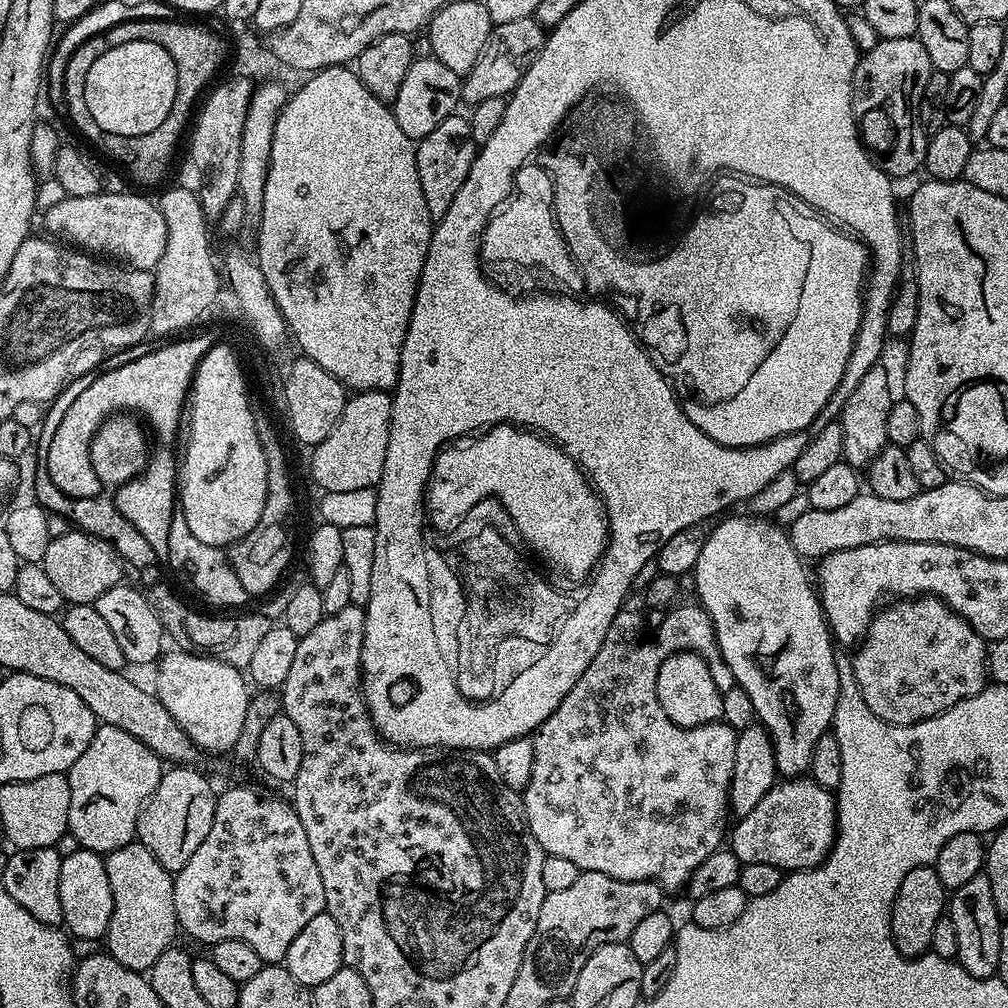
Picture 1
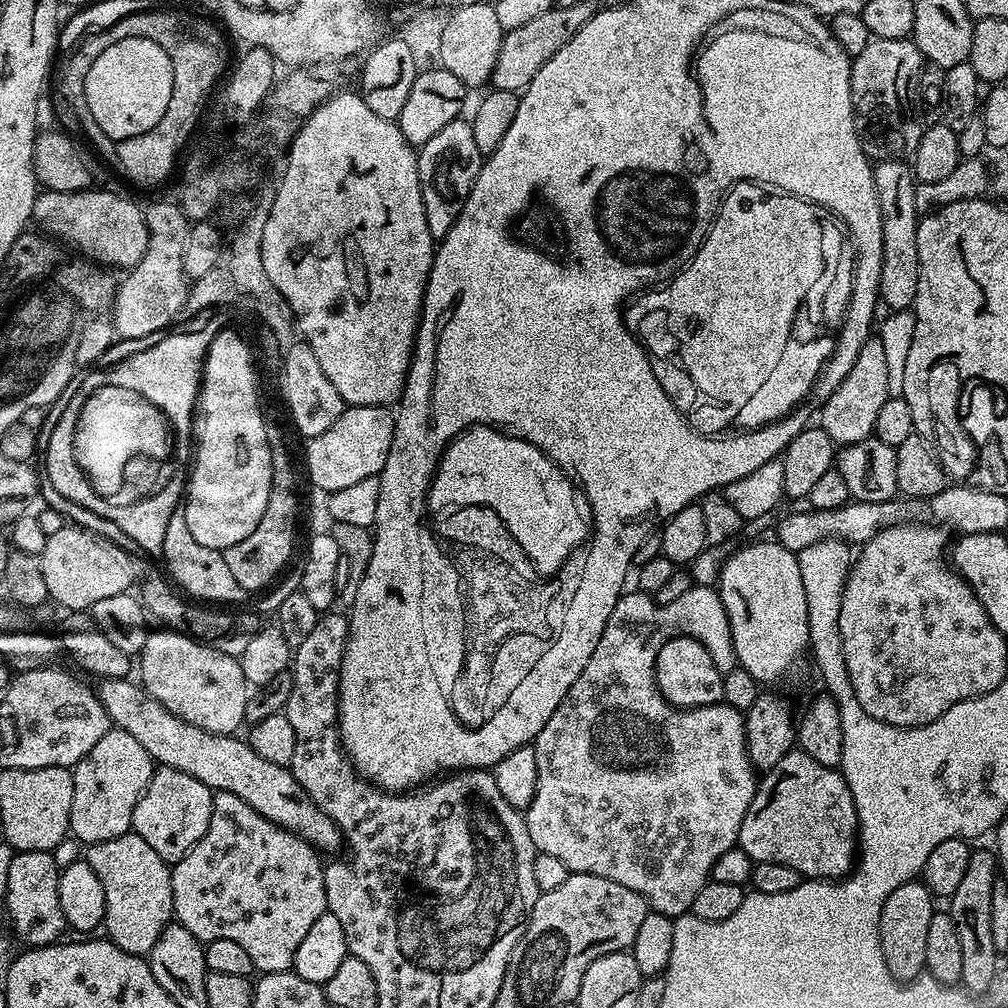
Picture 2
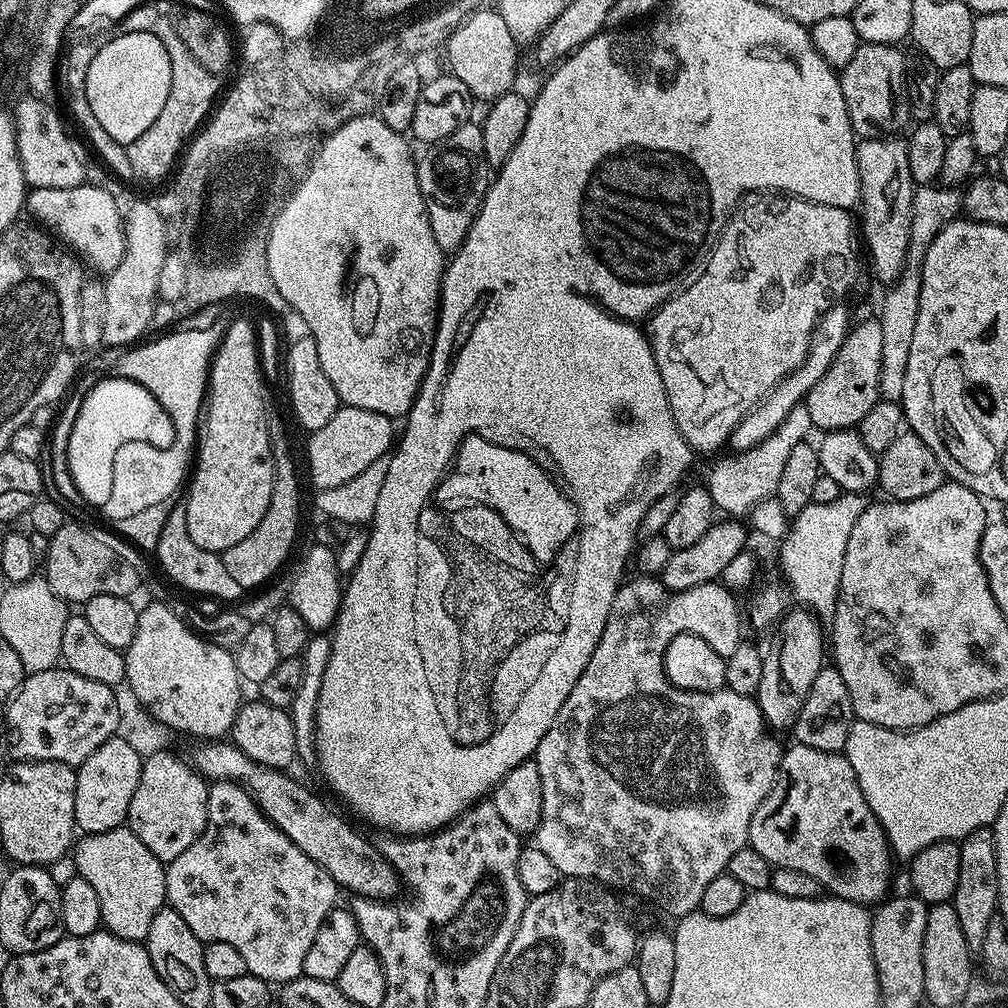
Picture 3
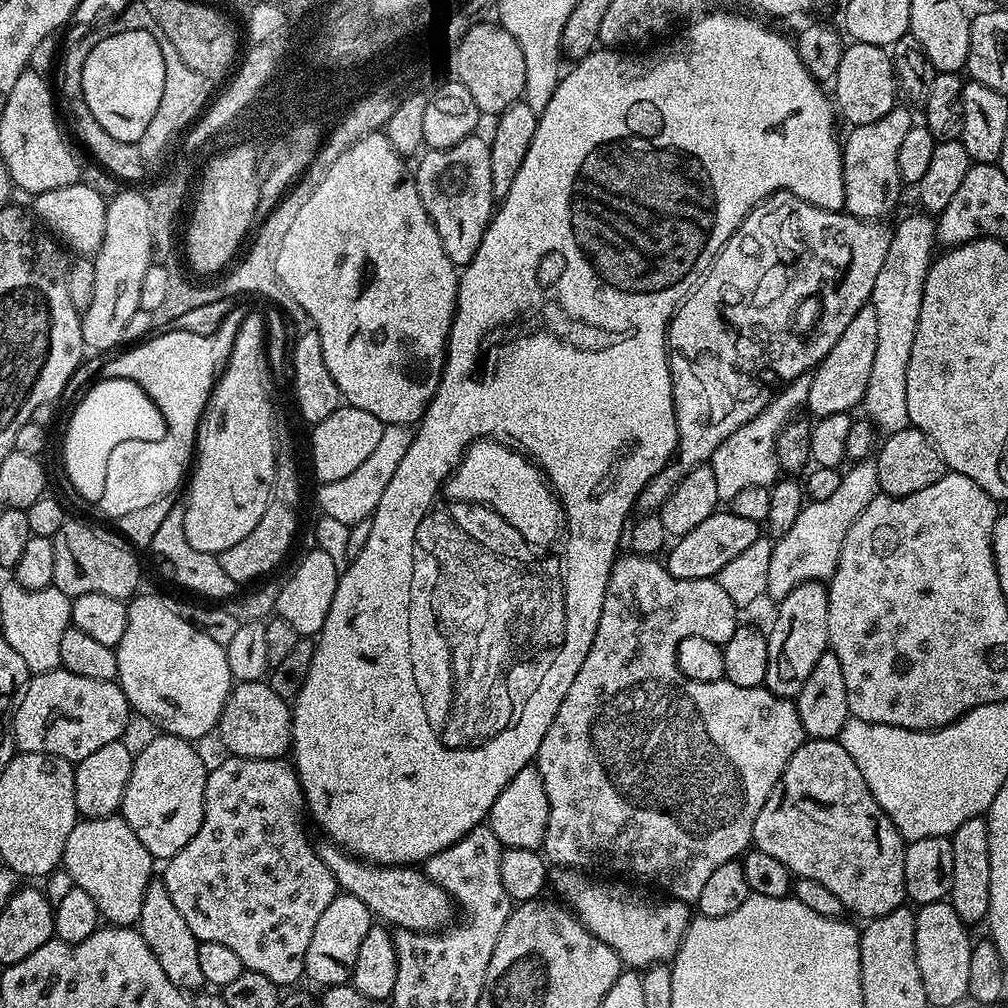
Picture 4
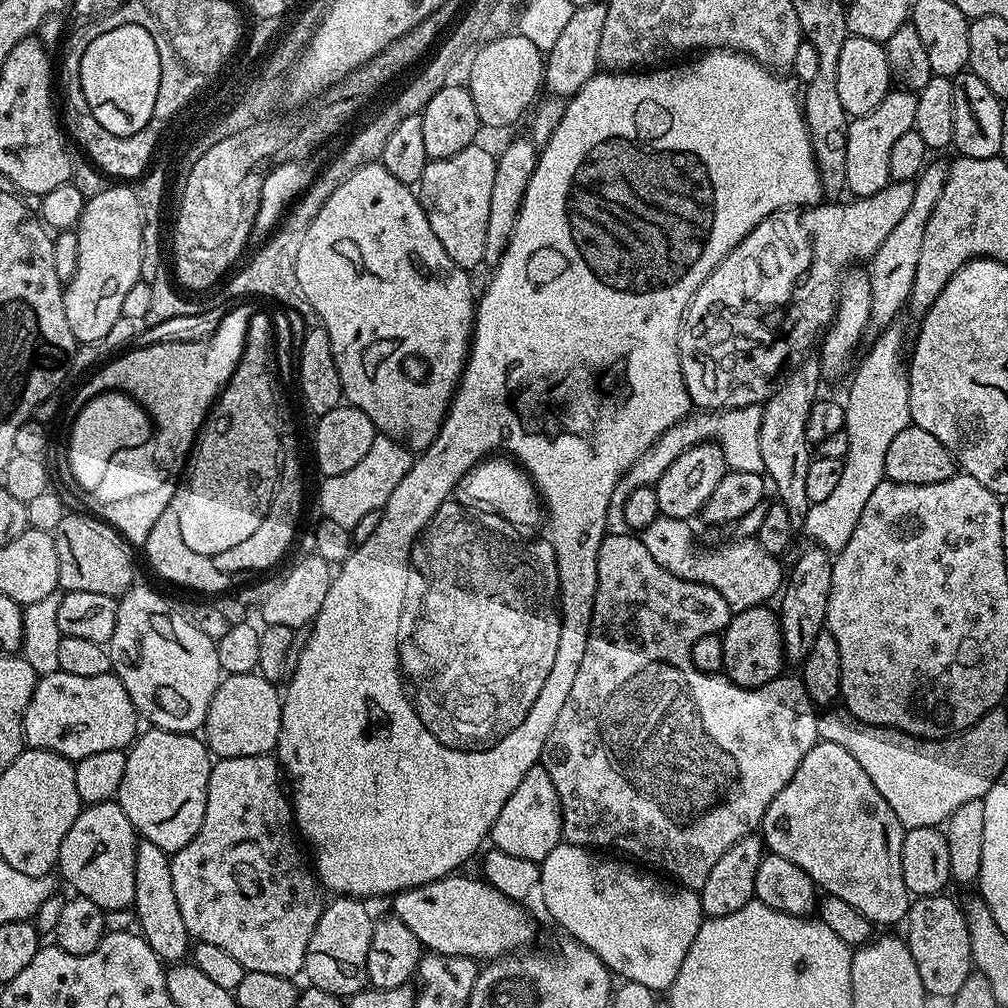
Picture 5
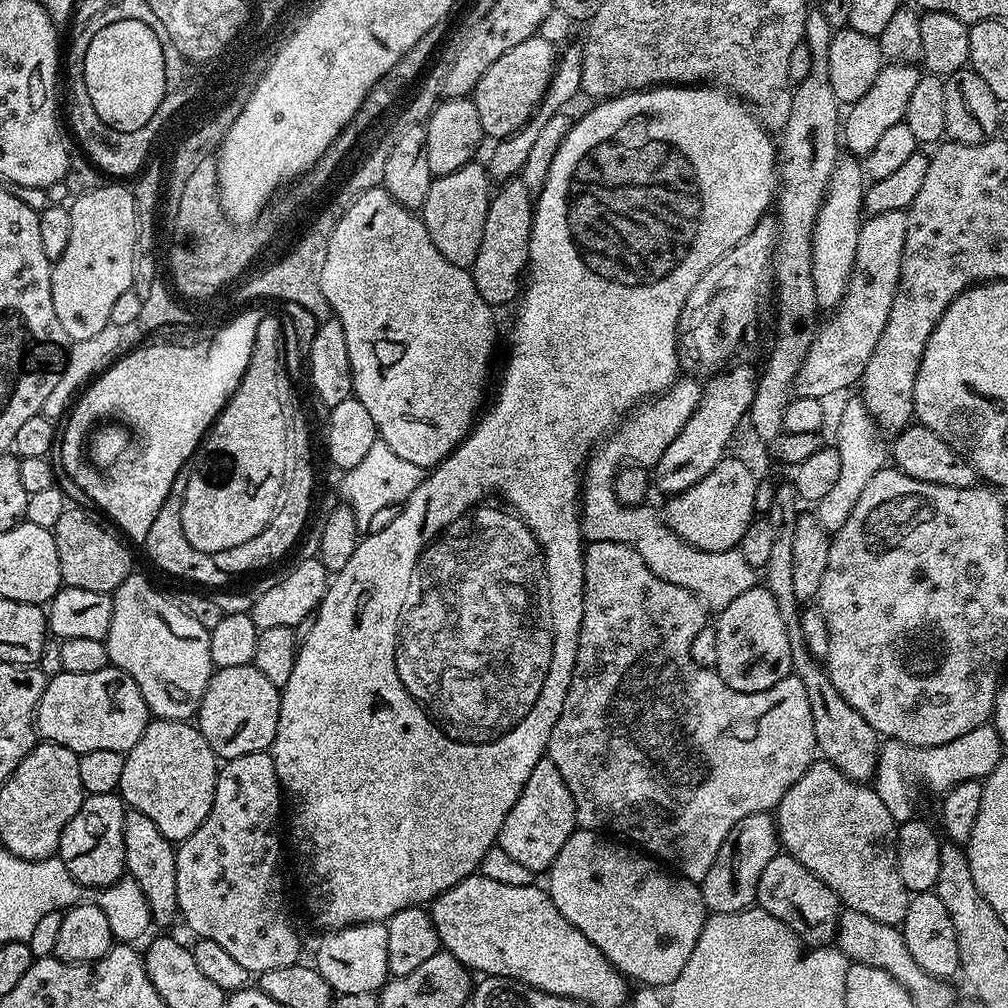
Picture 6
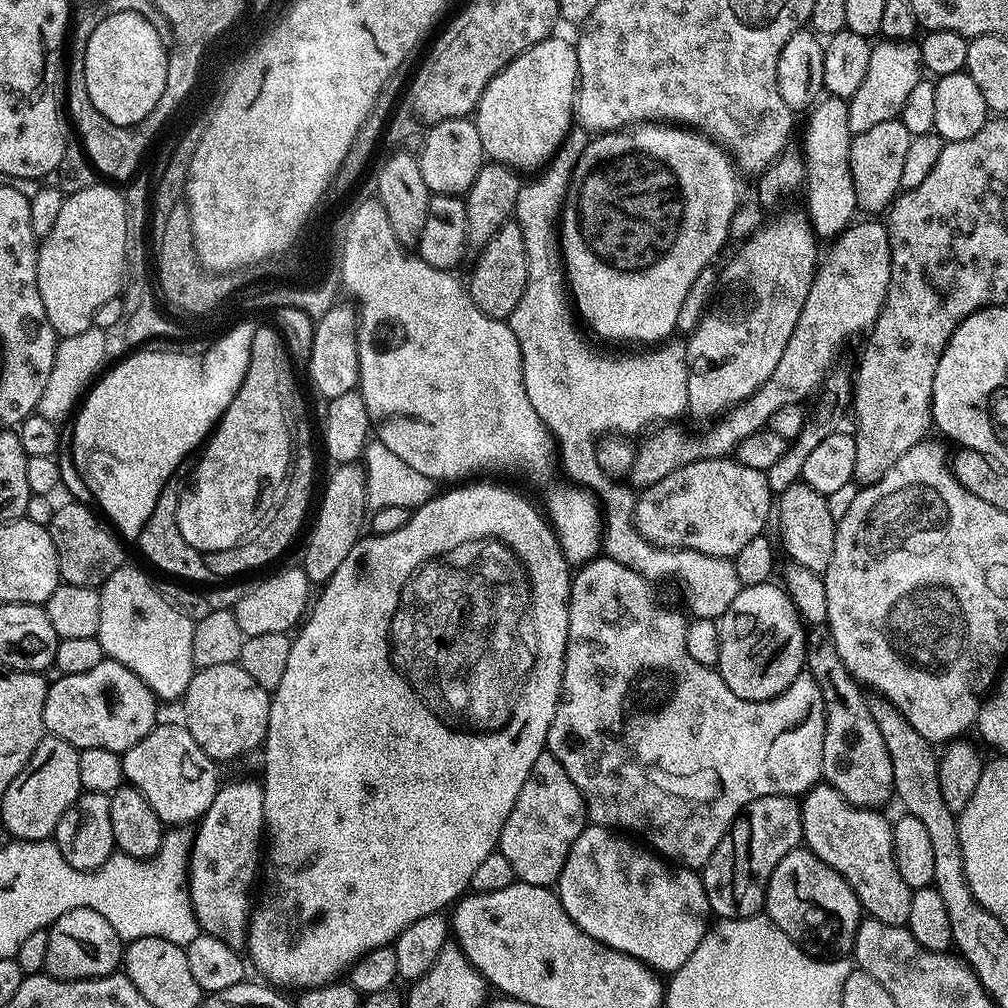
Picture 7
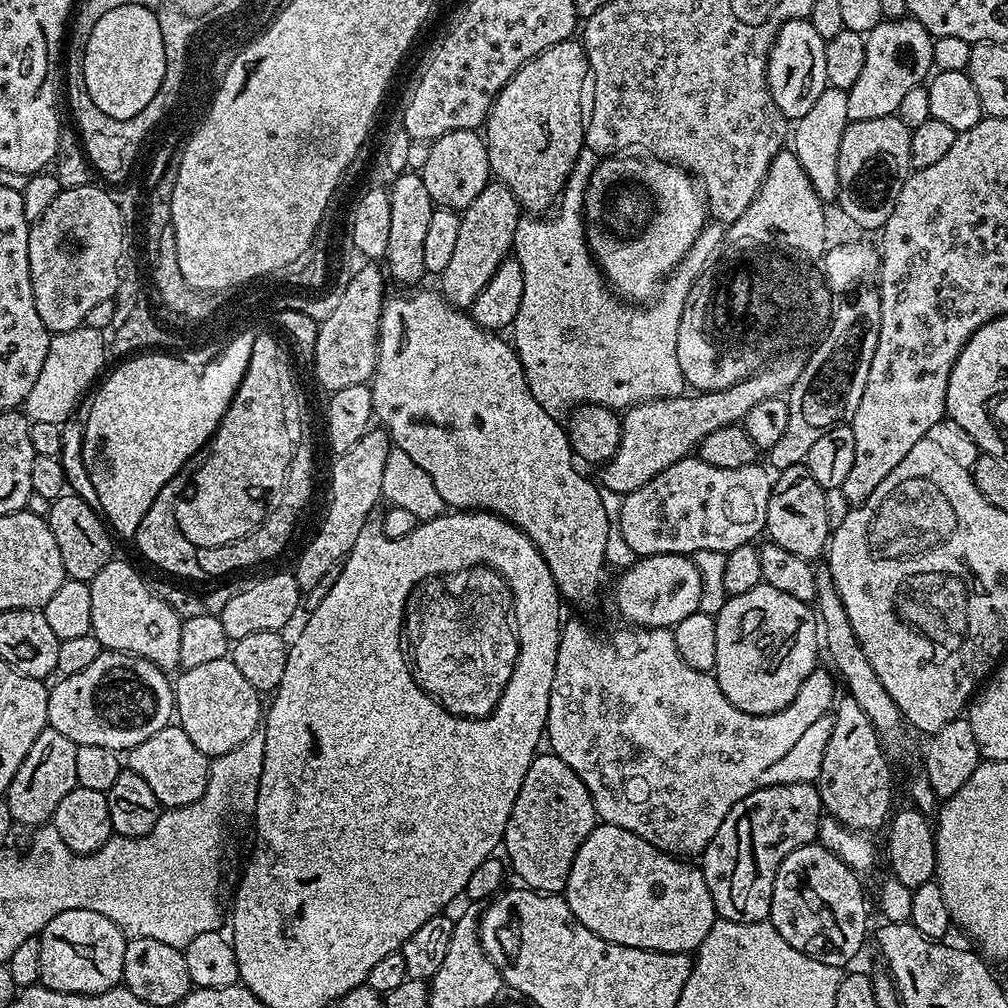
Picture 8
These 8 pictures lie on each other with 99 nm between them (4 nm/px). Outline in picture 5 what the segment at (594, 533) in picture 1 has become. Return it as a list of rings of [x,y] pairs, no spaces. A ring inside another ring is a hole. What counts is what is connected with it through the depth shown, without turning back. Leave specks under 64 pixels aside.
[[[485,458],[471,468],[459,484],[456,496],[463,504],[479,506],[481,509],[501,516],[506,522],[516,525],[517,529],[532,528],[542,520],[542,501],[535,484],[527,472],[512,458]]]

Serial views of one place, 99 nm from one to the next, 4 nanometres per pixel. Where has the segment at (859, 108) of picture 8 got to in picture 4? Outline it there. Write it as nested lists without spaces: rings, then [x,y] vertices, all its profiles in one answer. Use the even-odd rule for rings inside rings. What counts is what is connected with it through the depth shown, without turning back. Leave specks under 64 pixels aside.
[[[897,106],[891,108],[882,118],[878,118],[872,124],[858,124],[851,129],[848,137],[843,137],[842,151],[842,174],[844,175],[844,207],[843,211],[851,216],[857,216],[859,220],[883,221],[883,216],[888,216],[896,208],[900,200],[900,188],[902,181],[898,174],[898,149],[906,139],[906,133],[910,131],[914,123],[913,113],[907,107]]]

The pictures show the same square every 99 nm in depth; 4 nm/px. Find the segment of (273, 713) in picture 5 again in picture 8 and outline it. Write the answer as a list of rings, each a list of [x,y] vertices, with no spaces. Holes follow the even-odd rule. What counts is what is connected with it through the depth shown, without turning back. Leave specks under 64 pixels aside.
[[[231,658],[185,668],[179,674],[174,680],[174,716],[204,756],[215,758],[234,750],[234,746],[242,746],[261,727],[261,693],[246,682]]]

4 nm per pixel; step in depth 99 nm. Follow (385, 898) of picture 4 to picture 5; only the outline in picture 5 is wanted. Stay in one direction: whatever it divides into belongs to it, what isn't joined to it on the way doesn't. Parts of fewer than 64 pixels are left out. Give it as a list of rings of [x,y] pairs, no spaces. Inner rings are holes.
[[[453,874],[417,888],[405,888],[391,897],[391,911],[414,930],[421,946],[438,956],[468,956],[477,962],[491,962],[527,949],[536,928],[525,905],[498,894],[483,878],[471,880],[464,875]]]

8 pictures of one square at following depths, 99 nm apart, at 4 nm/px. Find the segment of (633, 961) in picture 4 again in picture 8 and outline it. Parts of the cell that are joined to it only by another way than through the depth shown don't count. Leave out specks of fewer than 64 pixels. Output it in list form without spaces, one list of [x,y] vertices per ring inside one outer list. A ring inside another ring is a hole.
[[[600,822],[588,835],[586,842],[582,842],[578,854],[574,854],[566,899],[574,918],[578,918],[586,930],[598,934],[603,940],[622,946],[649,948],[652,952],[688,954],[699,948],[700,941],[706,938],[706,934],[710,934],[718,919],[714,898],[710,898],[703,871],[692,864],[695,863],[660,852],[637,832]]]

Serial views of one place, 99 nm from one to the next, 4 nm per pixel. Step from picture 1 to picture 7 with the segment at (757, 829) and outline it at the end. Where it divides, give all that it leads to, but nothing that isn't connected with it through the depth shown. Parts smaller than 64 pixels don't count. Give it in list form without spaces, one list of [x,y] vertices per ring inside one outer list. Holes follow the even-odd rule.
[[[827,782],[817,783],[802,796],[803,843],[809,852],[822,858],[826,866],[838,870],[838,874],[846,878],[861,909],[871,919],[904,926],[910,918],[910,898],[914,889],[906,886],[906,882],[902,882],[902,874],[898,874],[898,866],[894,862],[892,824],[882,813],[852,804]]]

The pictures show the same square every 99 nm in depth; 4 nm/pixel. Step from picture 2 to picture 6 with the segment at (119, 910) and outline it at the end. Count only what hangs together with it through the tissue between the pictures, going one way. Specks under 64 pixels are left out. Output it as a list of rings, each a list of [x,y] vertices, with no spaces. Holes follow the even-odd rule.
[[[116,792],[85,795],[82,806],[60,835],[58,855],[73,878],[85,889],[103,890],[125,875],[122,826],[126,805]]]

